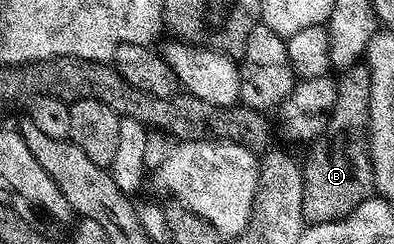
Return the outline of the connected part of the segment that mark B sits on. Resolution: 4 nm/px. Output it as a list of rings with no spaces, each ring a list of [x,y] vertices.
[[[356,64],[337,78],[337,104],[325,133],[310,147],[307,163],[302,163],[303,217],[308,223],[338,222],[352,214],[375,190],[371,155],[365,149],[369,138],[367,113],[371,77],[366,65]]]

